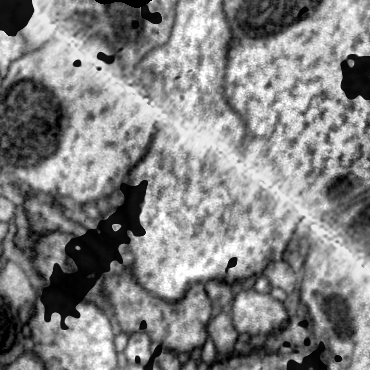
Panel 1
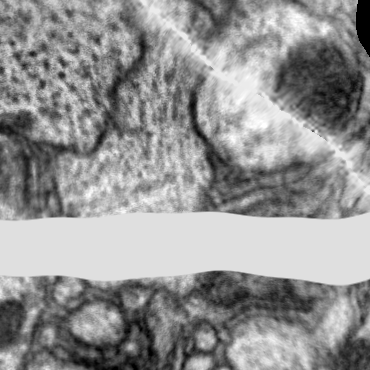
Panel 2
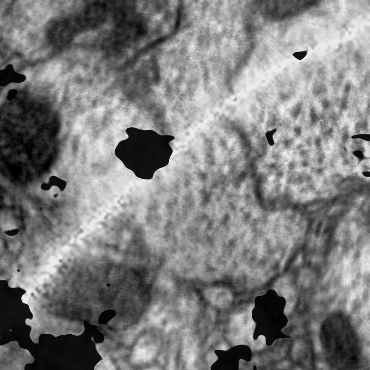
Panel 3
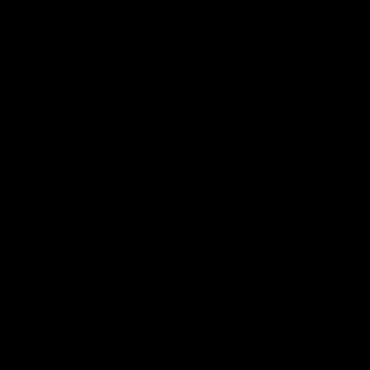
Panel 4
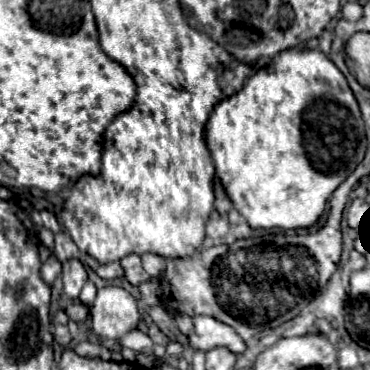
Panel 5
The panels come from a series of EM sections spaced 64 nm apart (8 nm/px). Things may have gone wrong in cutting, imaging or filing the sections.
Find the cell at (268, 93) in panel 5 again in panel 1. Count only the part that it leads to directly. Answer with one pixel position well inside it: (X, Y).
(67, 122)

